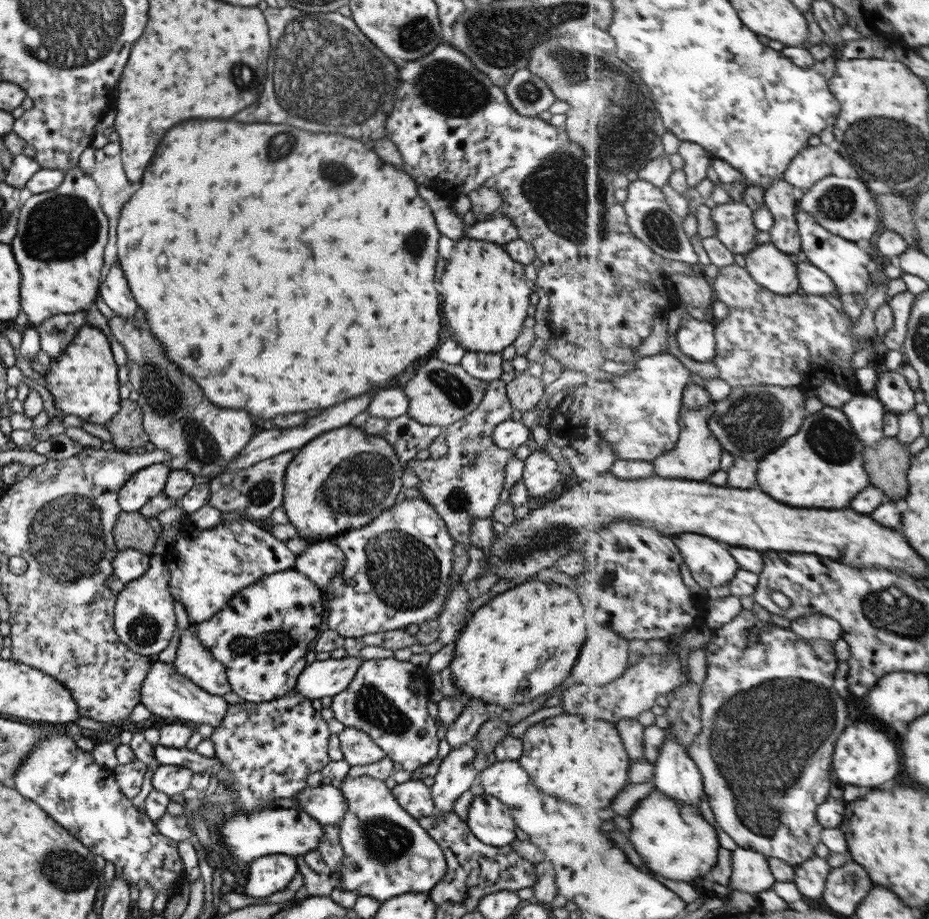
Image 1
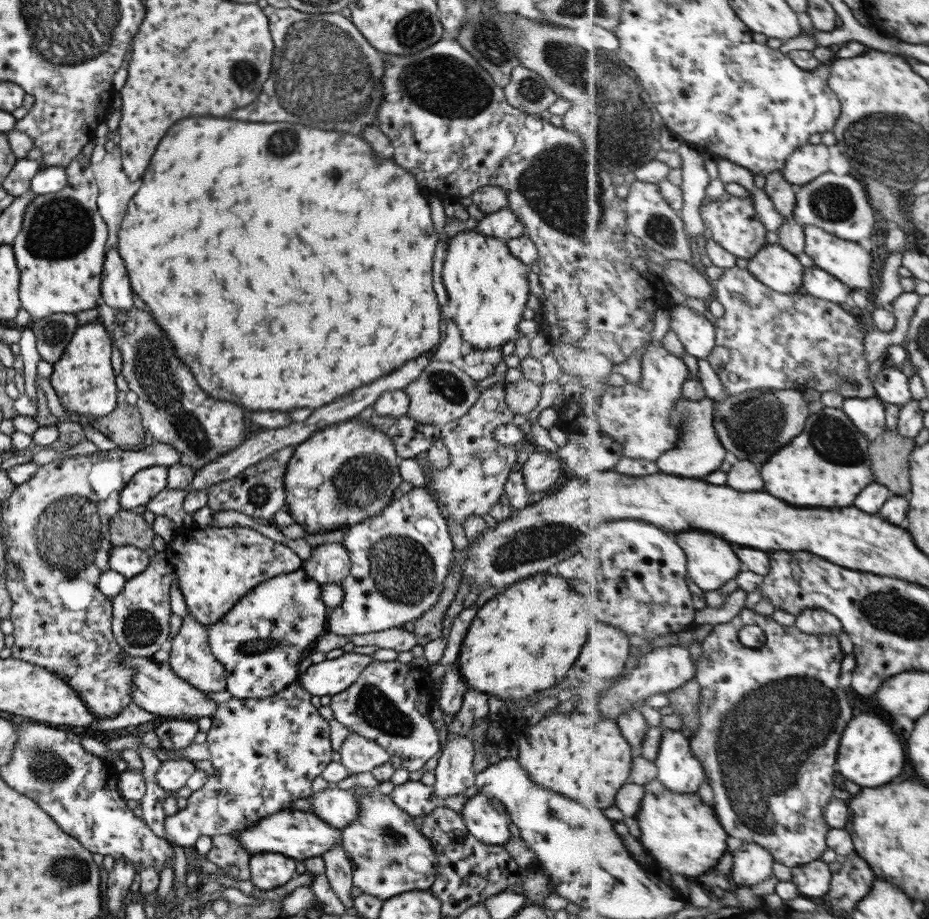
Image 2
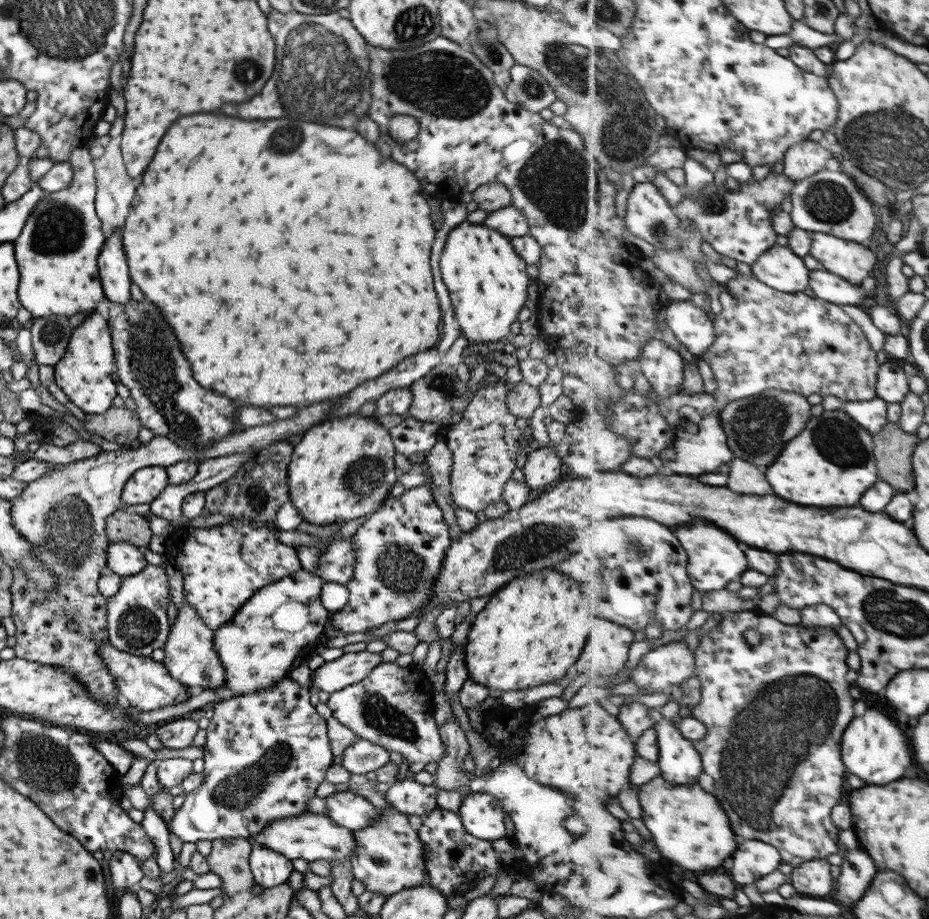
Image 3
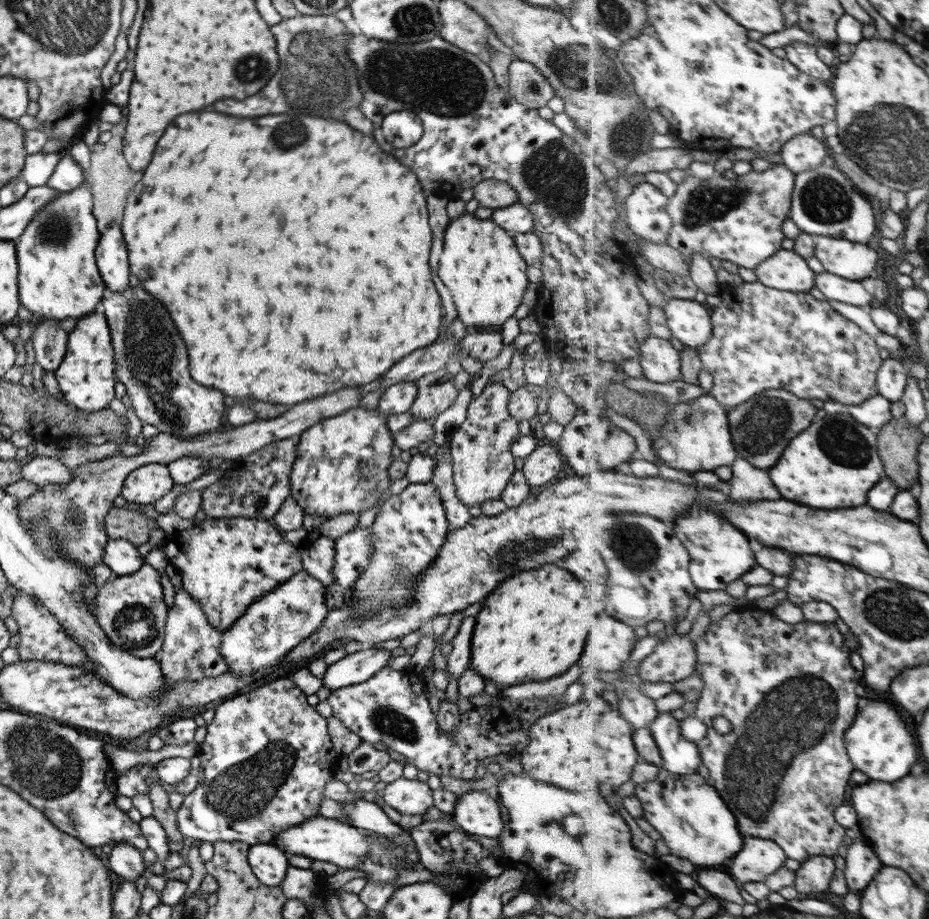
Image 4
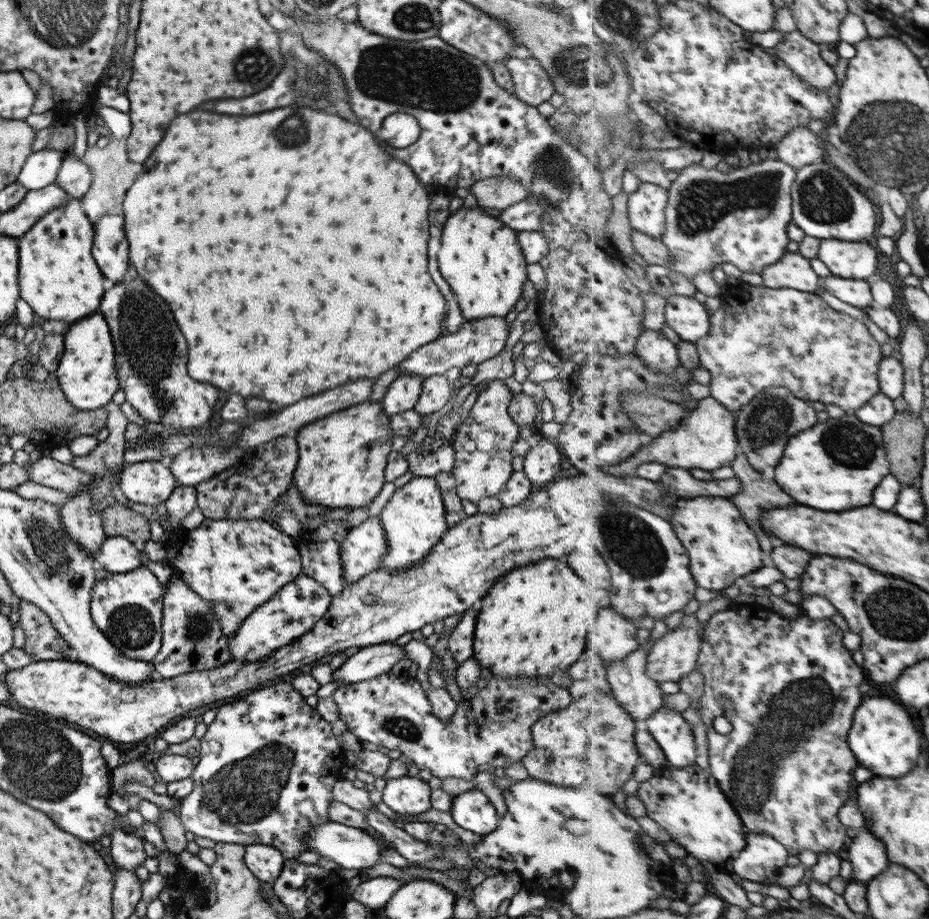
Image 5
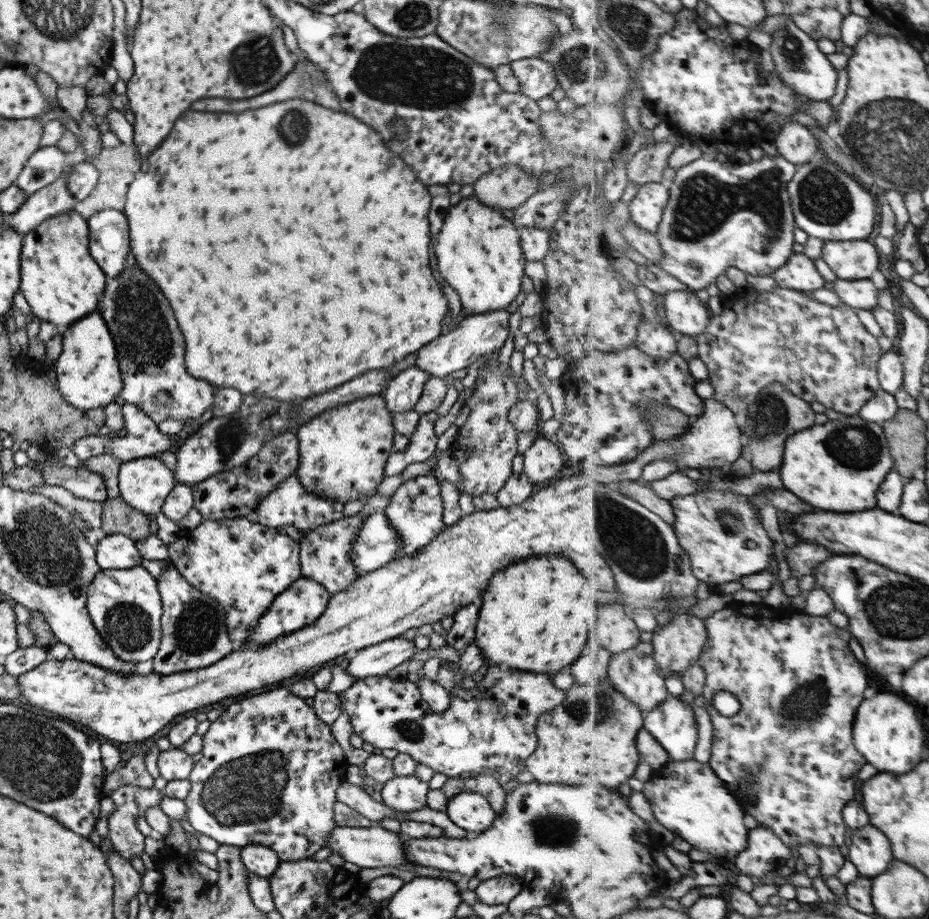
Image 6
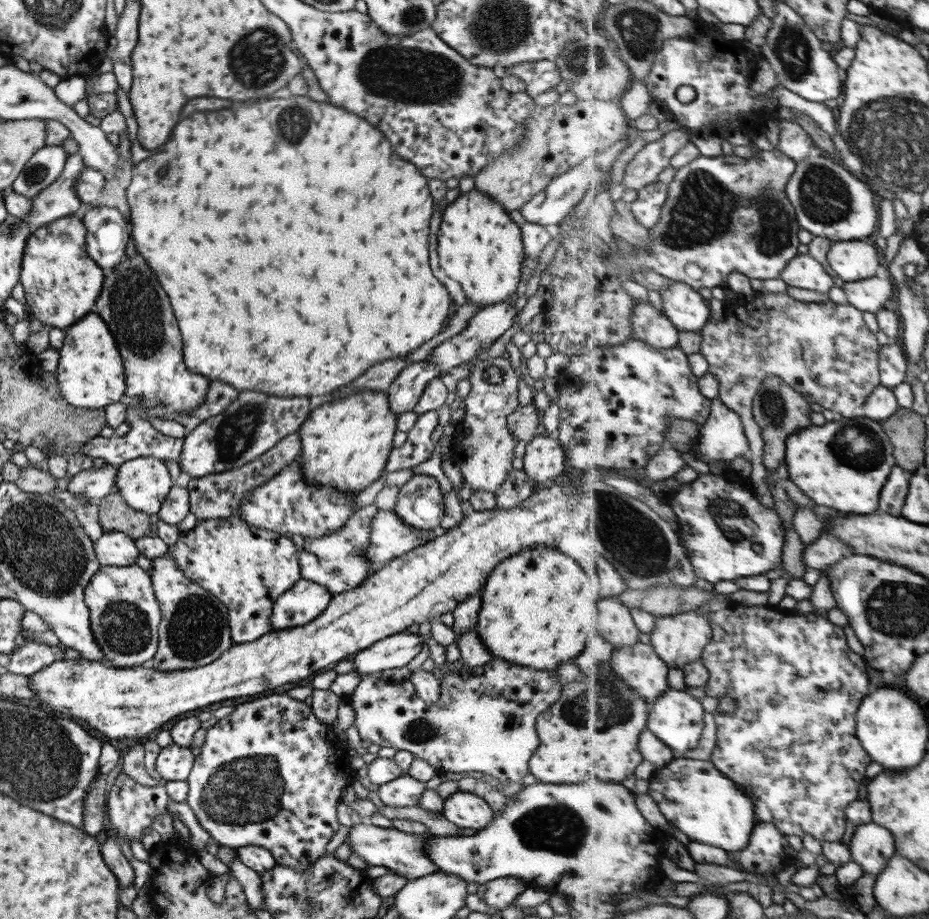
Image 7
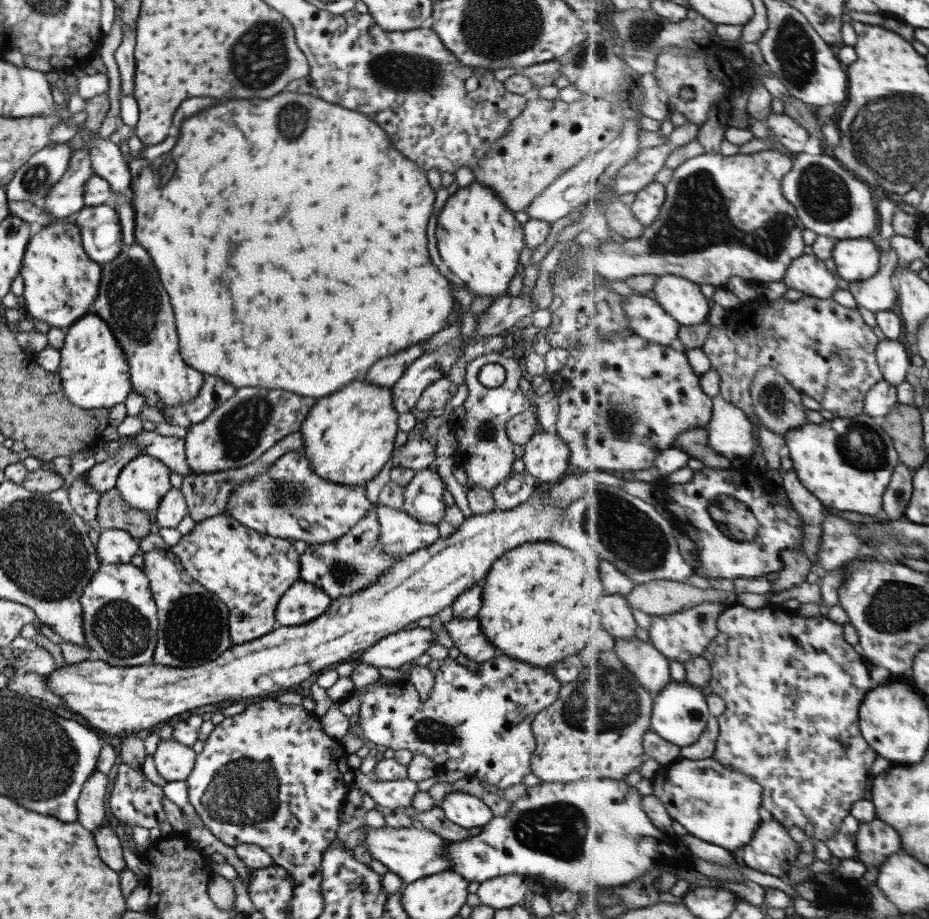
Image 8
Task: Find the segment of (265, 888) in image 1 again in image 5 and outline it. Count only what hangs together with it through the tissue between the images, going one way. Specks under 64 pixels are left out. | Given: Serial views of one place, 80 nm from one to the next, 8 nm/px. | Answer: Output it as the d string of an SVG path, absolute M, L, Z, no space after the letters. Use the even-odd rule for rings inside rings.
M257 844L244 848L243 862L261 883L272 884L281 870L283 861L281 853L271 846Z

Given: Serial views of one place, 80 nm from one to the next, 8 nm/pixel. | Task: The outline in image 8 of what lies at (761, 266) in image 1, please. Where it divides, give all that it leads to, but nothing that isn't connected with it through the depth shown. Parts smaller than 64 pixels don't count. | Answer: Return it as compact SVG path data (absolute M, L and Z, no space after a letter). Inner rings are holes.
M805 254L795 259L787 271L785 282L789 288L820 299L831 299L839 290L835 274L815 254Z

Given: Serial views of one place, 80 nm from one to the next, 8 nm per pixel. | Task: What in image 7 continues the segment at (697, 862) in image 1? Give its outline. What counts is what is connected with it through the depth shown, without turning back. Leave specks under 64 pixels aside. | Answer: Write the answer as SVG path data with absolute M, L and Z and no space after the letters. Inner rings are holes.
M683 756L657 769L649 782L649 794L657 801L667 820L678 829L681 828L689 840L729 852L742 851L750 843L758 823L756 804L750 794L725 775L713 761Z

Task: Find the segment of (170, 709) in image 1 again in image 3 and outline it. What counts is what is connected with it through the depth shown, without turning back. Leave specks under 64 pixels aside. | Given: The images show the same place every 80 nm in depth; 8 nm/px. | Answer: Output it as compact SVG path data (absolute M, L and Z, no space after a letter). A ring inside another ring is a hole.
M107 642L97 645L96 652L102 658L108 673L114 678L122 705L149 712L149 710L163 708L163 706L179 704L191 696L187 686L168 676L163 663L153 661L150 656L135 656L113 648L111 643Z

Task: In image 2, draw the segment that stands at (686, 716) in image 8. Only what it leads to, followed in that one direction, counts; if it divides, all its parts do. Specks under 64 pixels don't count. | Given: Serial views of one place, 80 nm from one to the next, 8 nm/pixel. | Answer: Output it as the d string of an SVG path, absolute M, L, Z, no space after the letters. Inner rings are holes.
M664 728L656 765L656 779L675 792L697 793L707 780L702 761L694 753L690 738L681 730Z

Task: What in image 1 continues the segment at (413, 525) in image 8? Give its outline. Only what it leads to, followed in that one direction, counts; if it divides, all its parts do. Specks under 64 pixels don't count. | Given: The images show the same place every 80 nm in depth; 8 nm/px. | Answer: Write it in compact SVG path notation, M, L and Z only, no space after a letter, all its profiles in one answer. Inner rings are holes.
M332 540L310 543L295 557L293 570L305 575L323 592L330 580L339 575L343 567L343 554Z

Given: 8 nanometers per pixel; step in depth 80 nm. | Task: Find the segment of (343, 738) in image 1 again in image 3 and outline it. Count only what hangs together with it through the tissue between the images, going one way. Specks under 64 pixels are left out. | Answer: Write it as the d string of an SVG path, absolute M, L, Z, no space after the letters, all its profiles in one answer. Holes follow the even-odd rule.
M357 738L339 756L339 764L350 775L373 775L389 762L388 751L368 740Z

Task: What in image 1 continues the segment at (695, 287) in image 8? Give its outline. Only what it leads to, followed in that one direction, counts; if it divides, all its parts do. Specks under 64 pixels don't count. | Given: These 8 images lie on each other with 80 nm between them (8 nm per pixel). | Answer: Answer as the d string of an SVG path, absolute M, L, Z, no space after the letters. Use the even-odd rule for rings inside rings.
M686 315L675 333L679 350L697 362L713 360L717 351L715 331L716 325Z

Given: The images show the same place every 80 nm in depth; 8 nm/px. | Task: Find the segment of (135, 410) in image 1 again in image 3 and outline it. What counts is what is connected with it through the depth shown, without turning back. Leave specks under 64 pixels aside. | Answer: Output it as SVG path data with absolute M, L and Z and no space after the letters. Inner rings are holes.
M109 407L98 415L85 414L82 428L90 434L97 434L107 442L116 442L127 446L131 440L137 438L140 426L135 411L123 408Z

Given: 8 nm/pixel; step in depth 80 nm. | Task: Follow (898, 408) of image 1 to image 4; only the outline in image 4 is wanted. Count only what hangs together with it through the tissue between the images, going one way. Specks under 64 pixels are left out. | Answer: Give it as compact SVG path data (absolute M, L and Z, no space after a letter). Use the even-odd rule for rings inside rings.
M887 358L878 372L879 395L899 402L906 394L909 384L909 373L907 364L901 360Z

